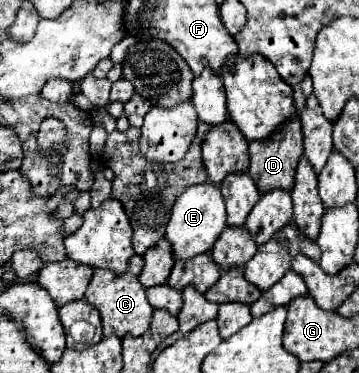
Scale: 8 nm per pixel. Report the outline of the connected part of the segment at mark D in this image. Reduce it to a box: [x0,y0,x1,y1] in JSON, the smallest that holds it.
[248,119,302,193]

